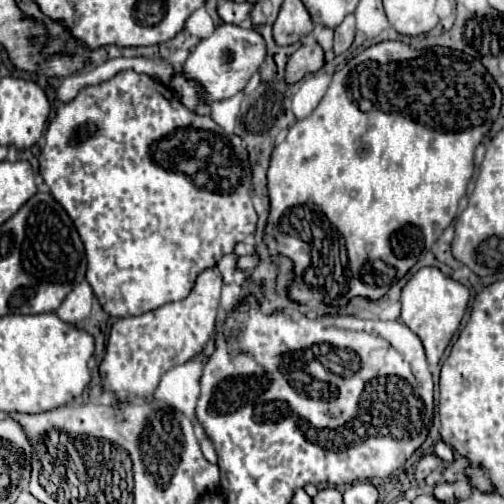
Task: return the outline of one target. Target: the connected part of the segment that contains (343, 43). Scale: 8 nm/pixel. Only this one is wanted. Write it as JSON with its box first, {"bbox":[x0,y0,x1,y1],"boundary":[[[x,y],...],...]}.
{"bbox":[335,15,355,55],"boundary":[[[347,15],[341,25],[335,27],[335,55],[345,53],[355,37],[355,15]]]}

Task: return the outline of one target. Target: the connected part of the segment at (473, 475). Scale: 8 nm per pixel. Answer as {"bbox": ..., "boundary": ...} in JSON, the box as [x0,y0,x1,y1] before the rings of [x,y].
{"bbox":[467,467,493,493],"boundary":[[[467,467],[467,475],[469,475],[473,487],[481,489],[483,493],[491,493],[491,491],[493,491],[493,485],[491,485],[491,481],[487,479],[487,475],[485,475],[483,469],[479,469],[479,467]]]}

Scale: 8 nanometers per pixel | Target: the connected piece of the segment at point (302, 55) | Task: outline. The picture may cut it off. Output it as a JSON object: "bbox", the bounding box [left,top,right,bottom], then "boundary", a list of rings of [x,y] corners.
{"bbox":[285,43,325,83],"boundary":[[[319,43],[313,45],[301,45],[289,59],[287,71],[285,71],[285,81],[297,83],[309,73],[317,73],[325,65],[325,55]]]}

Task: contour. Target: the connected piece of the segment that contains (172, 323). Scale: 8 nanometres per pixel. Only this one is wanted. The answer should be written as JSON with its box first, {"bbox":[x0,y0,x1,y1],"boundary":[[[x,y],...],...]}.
{"bbox":[99,267,221,403],"boundary":[[[213,267],[197,277],[195,287],[183,301],[173,301],[157,307],[155,311],[115,321],[107,339],[105,357],[99,365],[99,375],[103,379],[101,387],[113,393],[119,403],[127,403],[133,397],[145,399],[147,395],[153,395],[163,373],[203,351],[203,345],[215,331],[221,287],[221,273],[217,267]]]}

